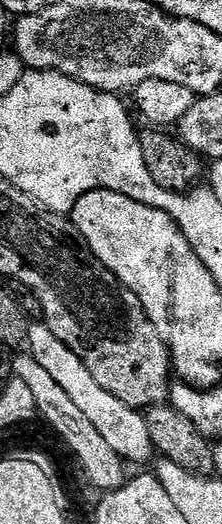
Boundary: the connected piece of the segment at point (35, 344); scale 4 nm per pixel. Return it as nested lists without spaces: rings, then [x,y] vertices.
[[[34,323],[29,330],[29,352],[67,391],[70,398],[79,409],[87,415],[95,428],[102,434],[114,452],[128,463],[145,464],[157,454],[156,446],[151,438],[150,428],[147,427],[145,414],[134,406],[129,406],[107,392],[105,388],[91,374],[90,369],[82,362],[80,356],[59,340],[49,328],[48,323]]]

